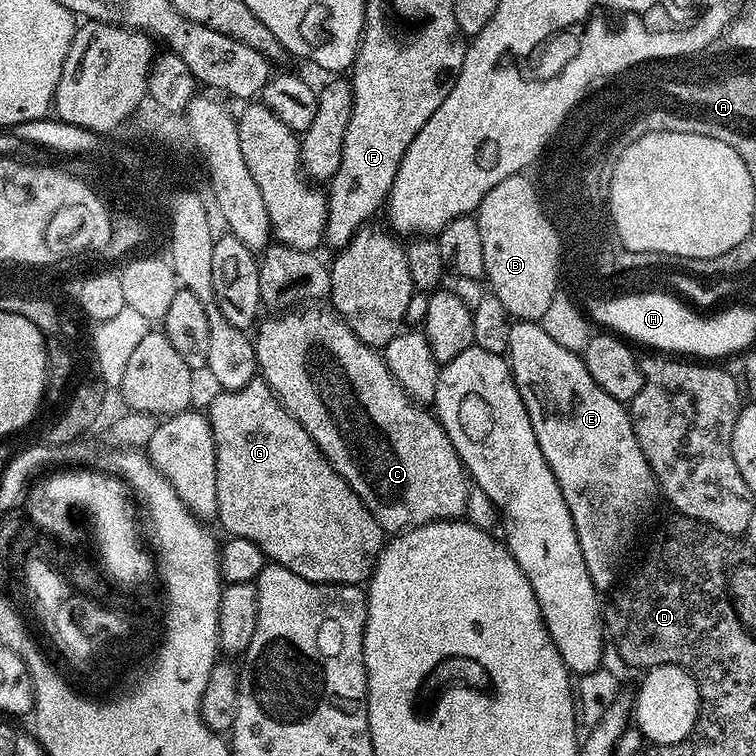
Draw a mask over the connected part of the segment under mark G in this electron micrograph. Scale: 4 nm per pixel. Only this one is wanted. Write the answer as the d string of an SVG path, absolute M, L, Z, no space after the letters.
M262 378L252 379L239 391L220 390L216 394L217 396L209 402L208 408L206 407L206 415L212 427L214 446L216 447L216 469L218 470L218 510L216 515L218 524L228 531L227 535L246 538L250 542L254 542L254 546L258 546L258 550L262 550L271 563L281 564L286 570L294 570L294 574L298 574L298 578L306 578L315 584L360 586L371 580L372 571L376 569L376 559L380 557L380 552L386 543L386 533L383 528L378 526L374 514L370 514L370 510L364 505L359 494L348 485L347 479L343 475L340 477L341 473L333 468L332 463L320 452L320 445L312 439L311 431L303 428L298 422L298 418L294 418L288 413L288 409L282 406L280 399L272 393L270 386Z

